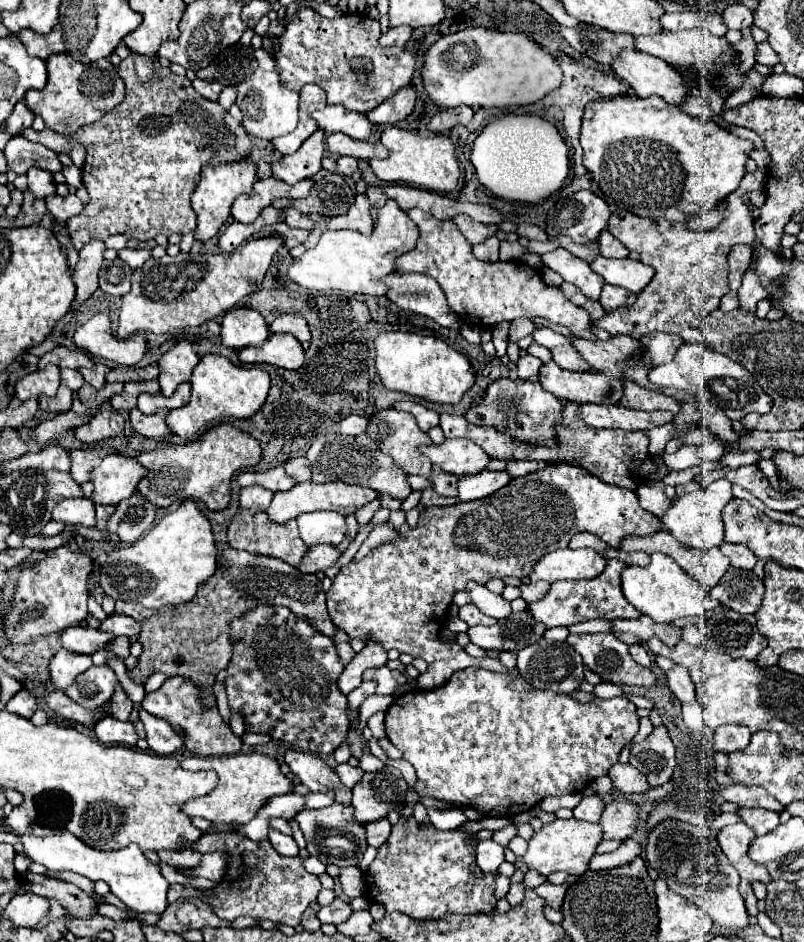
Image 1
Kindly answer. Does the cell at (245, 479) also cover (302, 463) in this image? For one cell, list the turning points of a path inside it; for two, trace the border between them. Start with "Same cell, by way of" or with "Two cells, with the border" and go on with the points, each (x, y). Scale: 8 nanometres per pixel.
Two cells, with the border (285, 463), (286, 472), (290, 476), (293, 476), (293, 479), (297, 483)

